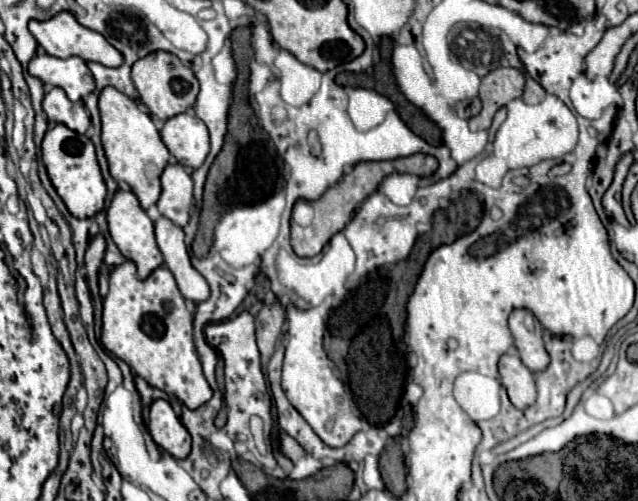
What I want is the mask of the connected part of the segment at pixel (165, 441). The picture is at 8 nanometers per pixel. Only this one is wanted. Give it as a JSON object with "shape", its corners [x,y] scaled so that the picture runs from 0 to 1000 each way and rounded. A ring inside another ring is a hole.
{"shape":[[[240,798],[234,826],[234,866],[249,894],[262,898],[274,914],[293,914],[299,902],[299,870],[262,798]]]}

